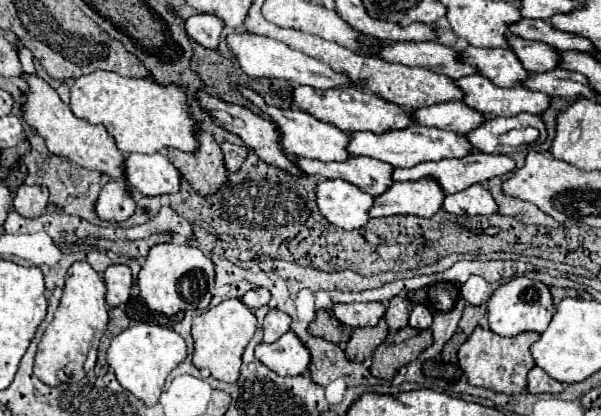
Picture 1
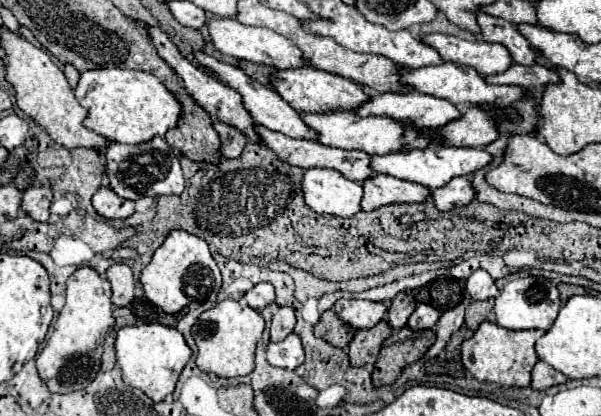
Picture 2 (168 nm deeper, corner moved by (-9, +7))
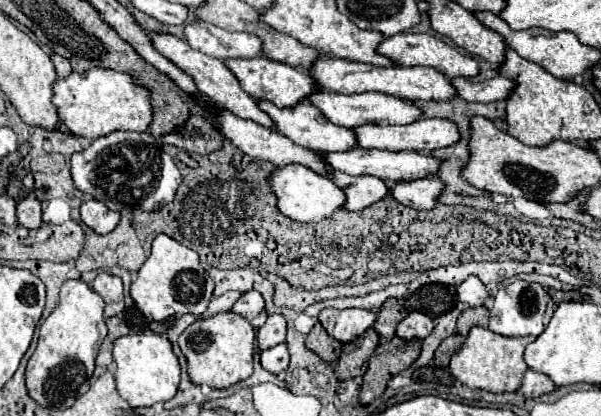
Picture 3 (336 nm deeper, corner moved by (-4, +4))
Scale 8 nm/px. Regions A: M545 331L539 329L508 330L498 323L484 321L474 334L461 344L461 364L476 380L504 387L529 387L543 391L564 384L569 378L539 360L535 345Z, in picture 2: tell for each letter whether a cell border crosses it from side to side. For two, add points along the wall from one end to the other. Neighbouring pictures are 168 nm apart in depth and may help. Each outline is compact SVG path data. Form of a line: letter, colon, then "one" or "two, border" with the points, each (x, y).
A: two, border (539, 361), (531, 369), (529, 386)

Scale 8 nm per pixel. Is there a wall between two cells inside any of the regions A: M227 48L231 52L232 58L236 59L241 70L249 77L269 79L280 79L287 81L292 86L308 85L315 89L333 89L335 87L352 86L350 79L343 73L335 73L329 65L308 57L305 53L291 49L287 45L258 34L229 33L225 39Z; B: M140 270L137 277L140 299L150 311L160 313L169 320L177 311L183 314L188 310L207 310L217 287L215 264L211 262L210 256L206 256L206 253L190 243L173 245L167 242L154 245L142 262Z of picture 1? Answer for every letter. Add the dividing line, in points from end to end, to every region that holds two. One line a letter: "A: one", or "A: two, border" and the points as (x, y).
A: one
B: one

